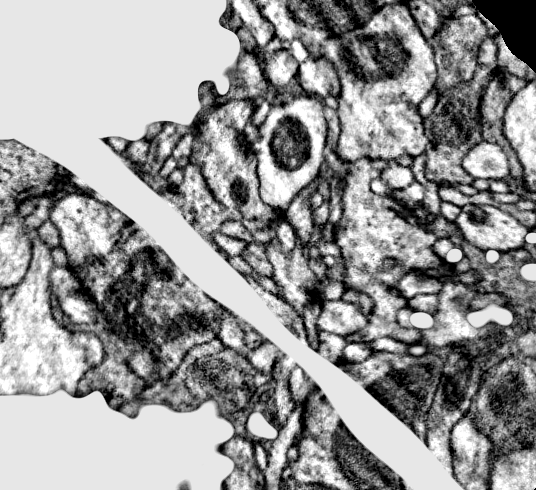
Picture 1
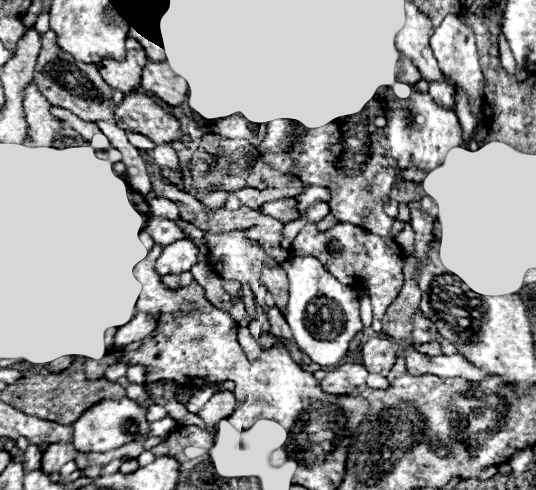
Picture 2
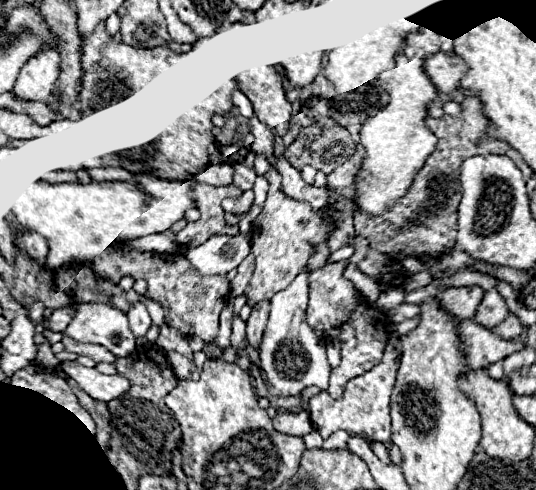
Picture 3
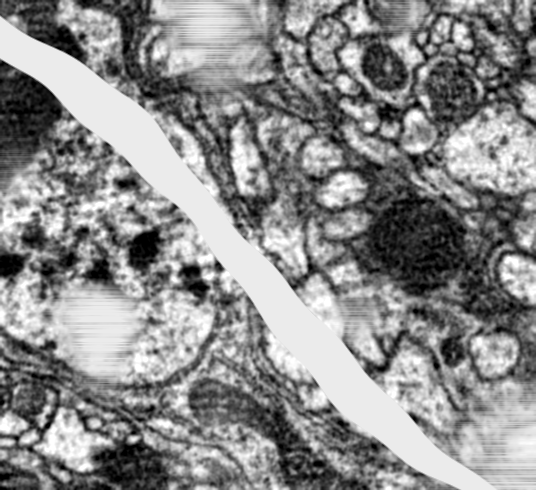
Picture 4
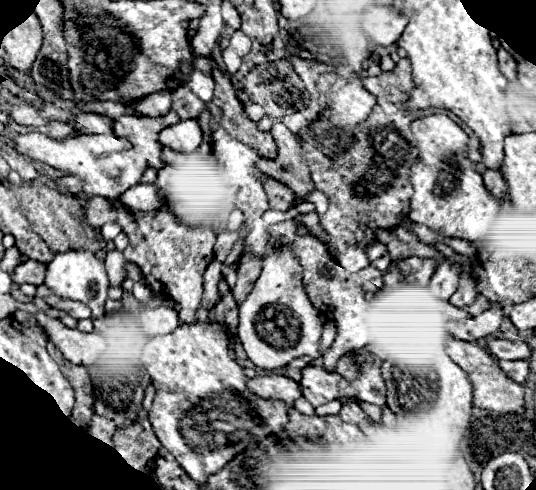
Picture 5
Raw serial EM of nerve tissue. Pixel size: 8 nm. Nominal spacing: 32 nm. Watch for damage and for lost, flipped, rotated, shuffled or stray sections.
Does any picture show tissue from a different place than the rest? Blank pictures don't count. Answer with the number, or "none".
4

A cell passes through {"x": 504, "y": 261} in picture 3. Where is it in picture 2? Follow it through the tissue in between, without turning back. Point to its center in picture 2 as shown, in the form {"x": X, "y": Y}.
{"x": 419, "y": 134}

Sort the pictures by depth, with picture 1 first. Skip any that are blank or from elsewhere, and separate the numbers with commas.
1, 2, 5, 3

